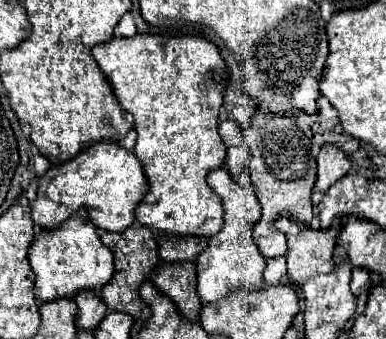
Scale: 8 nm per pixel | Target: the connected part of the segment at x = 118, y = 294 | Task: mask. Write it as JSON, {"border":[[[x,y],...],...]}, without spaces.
{"border":[[[135,222],[131,228],[123,230],[123,232],[101,232],[101,242],[105,246],[111,248],[113,256],[115,256],[115,272],[113,278],[109,280],[109,284],[105,284],[105,288],[101,290],[101,298],[107,304],[109,310],[121,310],[131,314],[135,320],[147,320],[149,318],[149,308],[145,306],[143,298],[139,296],[139,286],[143,280],[147,280],[149,272],[153,270],[153,264],[159,262],[159,252],[157,252],[157,238],[153,236],[153,232]]]}

